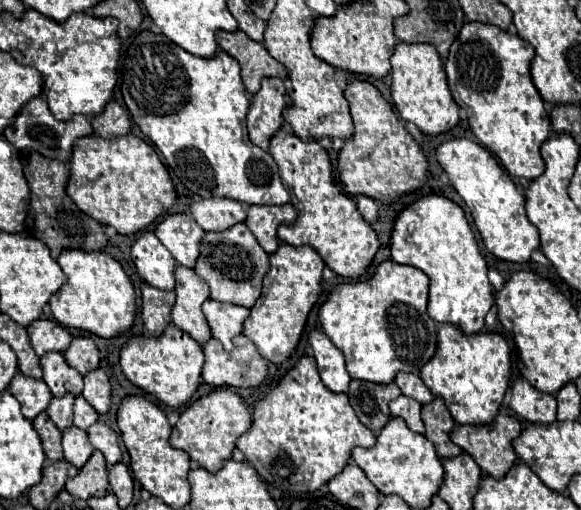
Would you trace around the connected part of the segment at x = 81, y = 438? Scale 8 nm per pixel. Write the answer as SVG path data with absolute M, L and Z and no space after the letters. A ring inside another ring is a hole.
M76 426L62 430L62 448L64 448L64 458L72 462L76 468L82 468L82 464L86 464L86 460L94 450L92 444L88 442L86 432Z

